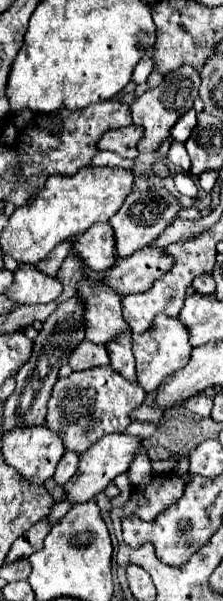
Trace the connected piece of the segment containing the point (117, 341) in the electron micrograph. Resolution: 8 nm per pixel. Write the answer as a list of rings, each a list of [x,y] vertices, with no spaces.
[[[120,334],[114,340],[106,344],[110,366],[120,372],[128,380],[136,380],[136,368],[134,368],[134,356],[132,356],[132,336]]]

